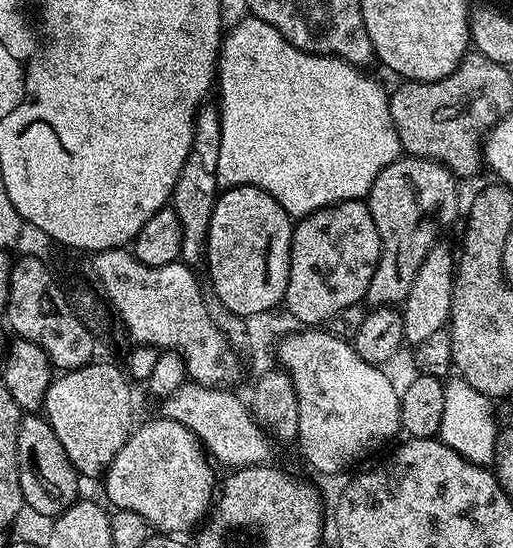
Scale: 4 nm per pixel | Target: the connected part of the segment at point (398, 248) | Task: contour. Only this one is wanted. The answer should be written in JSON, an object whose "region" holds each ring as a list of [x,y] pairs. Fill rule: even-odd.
{"region":[[[399,156],[376,176],[368,205],[372,220],[376,220],[376,232],[380,232],[382,251],[365,297],[371,307],[397,307],[406,301],[424,256],[439,241],[442,226],[450,226],[458,218],[458,185],[459,179],[447,166],[413,156]]]}

